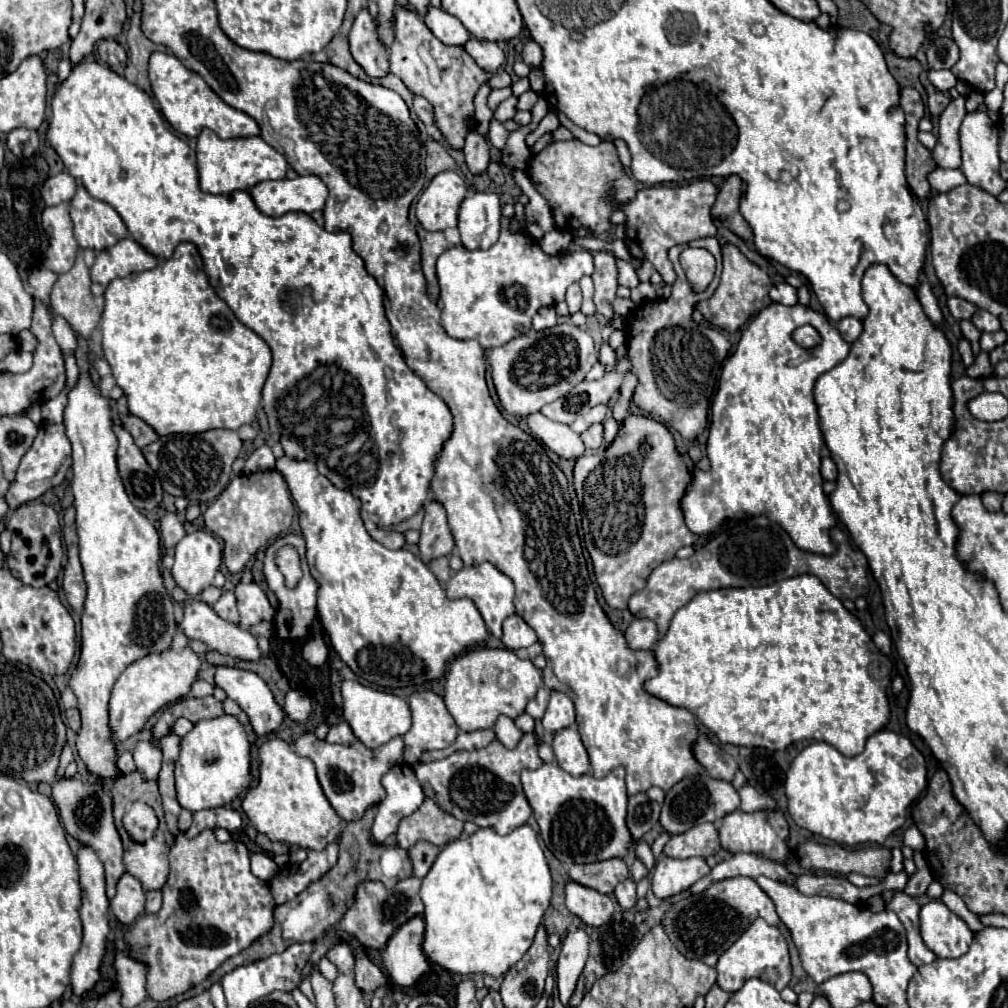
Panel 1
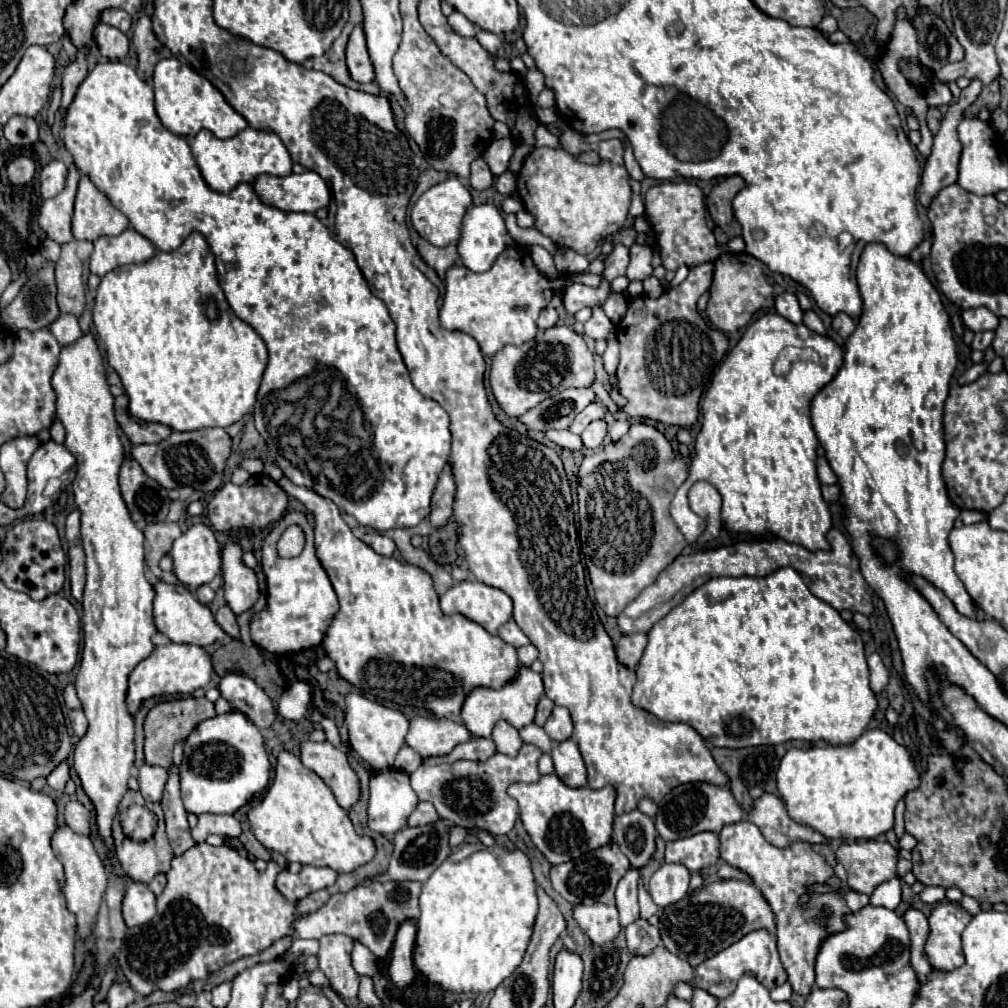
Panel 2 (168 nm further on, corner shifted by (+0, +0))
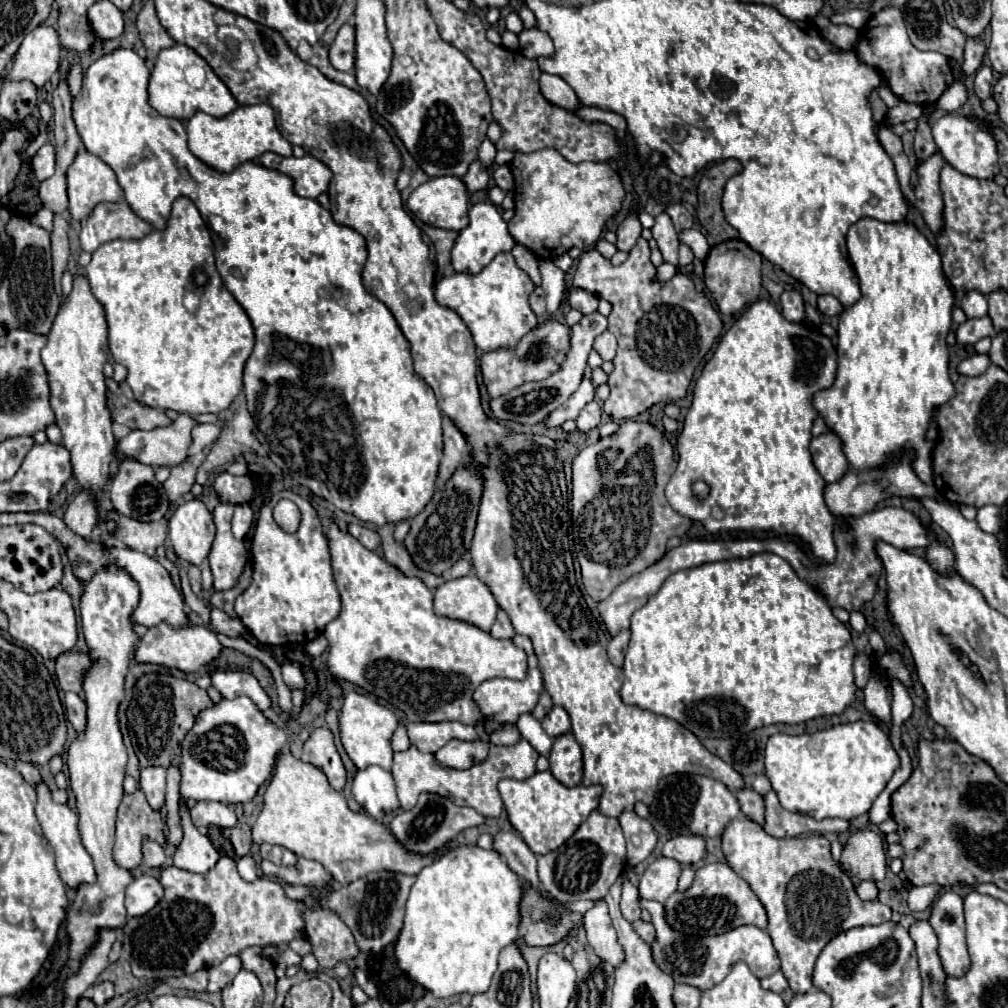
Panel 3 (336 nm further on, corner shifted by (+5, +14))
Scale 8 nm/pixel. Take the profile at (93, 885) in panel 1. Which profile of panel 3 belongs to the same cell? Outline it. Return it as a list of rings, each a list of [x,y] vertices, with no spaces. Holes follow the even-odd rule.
[[[37,782],[35,784],[37,790],[37,806],[35,806],[35,816],[37,822],[41,824],[43,836],[47,838],[47,842],[53,846],[55,850],[55,862],[57,862],[57,870],[61,880],[69,886],[69,888],[77,888],[81,882],[95,882],[95,870],[93,870],[93,860],[87,854],[85,846],[81,844],[81,836],[79,836],[79,828],[77,828],[77,814],[65,806],[65,804],[55,804],[51,800],[51,790],[45,782]]]

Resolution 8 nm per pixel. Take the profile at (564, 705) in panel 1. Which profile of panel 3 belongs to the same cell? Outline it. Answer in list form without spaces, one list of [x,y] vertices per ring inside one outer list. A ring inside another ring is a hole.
[[[555,706],[555,708],[543,718],[541,724],[543,724],[543,730],[545,730],[549,736],[553,736],[553,738],[571,732],[571,720],[569,720],[567,712],[565,712],[563,708],[559,708],[559,706]]]

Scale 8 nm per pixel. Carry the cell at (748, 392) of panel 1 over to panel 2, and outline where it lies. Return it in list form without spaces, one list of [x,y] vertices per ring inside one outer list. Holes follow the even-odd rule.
[[[764,314],[746,328],[704,396],[704,420],[696,438],[690,476],[670,504],[670,514],[690,544],[704,532],[706,522],[688,508],[688,490],[694,482],[706,480],[724,500],[722,522],[728,530],[752,534],[772,532],[810,552],[830,548],[826,532],[832,526],[832,516],[822,498],[816,474],[818,438],[810,420],[810,400],[816,388],[822,388],[836,376],[842,358],[844,350],[832,338],[816,334],[804,324],[794,324],[780,314]],[[786,346],[816,350],[824,368],[820,378],[814,382],[782,380],[774,372],[774,364]]]

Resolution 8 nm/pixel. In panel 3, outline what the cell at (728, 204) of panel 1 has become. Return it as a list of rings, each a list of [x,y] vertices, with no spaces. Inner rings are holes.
[[[729,158],[729,160],[723,160],[723,162],[711,166],[709,170],[705,170],[705,174],[699,182],[699,188],[697,188],[697,198],[699,198],[697,220],[707,230],[707,240],[709,240],[711,246],[737,238],[737,230],[731,228],[723,218],[721,196],[723,196],[725,182],[731,176],[739,174],[741,170],[743,170],[741,162],[735,160],[735,158]]]

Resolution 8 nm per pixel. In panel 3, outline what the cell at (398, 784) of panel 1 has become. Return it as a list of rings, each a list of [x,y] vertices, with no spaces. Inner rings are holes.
[[[369,766],[357,772],[353,780],[353,796],[363,806],[363,810],[377,820],[399,810],[393,776],[379,766]]]

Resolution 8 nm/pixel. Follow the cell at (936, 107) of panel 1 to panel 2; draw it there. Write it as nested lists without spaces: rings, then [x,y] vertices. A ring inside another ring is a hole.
[[[928,108],[928,114],[926,114],[926,122],[928,122],[928,128],[932,134],[938,132],[940,128],[940,120],[942,120],[942,112],[938,108]]]

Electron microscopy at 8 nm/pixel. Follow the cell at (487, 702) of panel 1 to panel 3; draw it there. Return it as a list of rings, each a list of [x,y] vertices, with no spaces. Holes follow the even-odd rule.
[[[531,668],[527,672],[527,678],[525,680],[501,680],[501,678],[495,678],[495,680],[487,680],[483,682],[477,690],[475,690],[475,702],[483,714],[483,722],[487,720],[495,720],[499,724],[515,724],[517,718],[521,714],[527,714],[527,712],[533,712],[533,708],[537,706],[537,700],[543,692],[543,676],[541,676],[541,670],[539,668]]]

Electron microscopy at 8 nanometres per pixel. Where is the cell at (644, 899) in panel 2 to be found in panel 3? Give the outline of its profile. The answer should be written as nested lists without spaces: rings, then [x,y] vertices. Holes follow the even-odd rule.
[[[641,900],[641,906],[649,910],[651,924],[655,926],[655,940],[651,942],[653,960],[665,974],[673,976],[673,980],[677,984],[689,984],[689,986],[695,986],[699,990],[709,990],[715,984],[719,984],[731,972],[733,964],[739,960],[743,960],[757,978],[771,976],[779,970],[779,956],[773,948],[769,934],[761,928],[741,926],[741,928],[729,930],[725,934],[707,936],[707,938],[701,938],[689,946],[683,946],[683,944],[675,942],[675,930],[669,928],[669,924],[665,920],[665,906],[663,904],[651,902],[651,900]]]

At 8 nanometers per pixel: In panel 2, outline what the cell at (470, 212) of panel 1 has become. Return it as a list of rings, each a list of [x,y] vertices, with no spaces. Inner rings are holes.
[[[494,204],[468,208],[462,220],[462,236],[458,240],[462,264],[472,272],[486,272],[506,246],[512,246],[512,240],[500,210]]]

